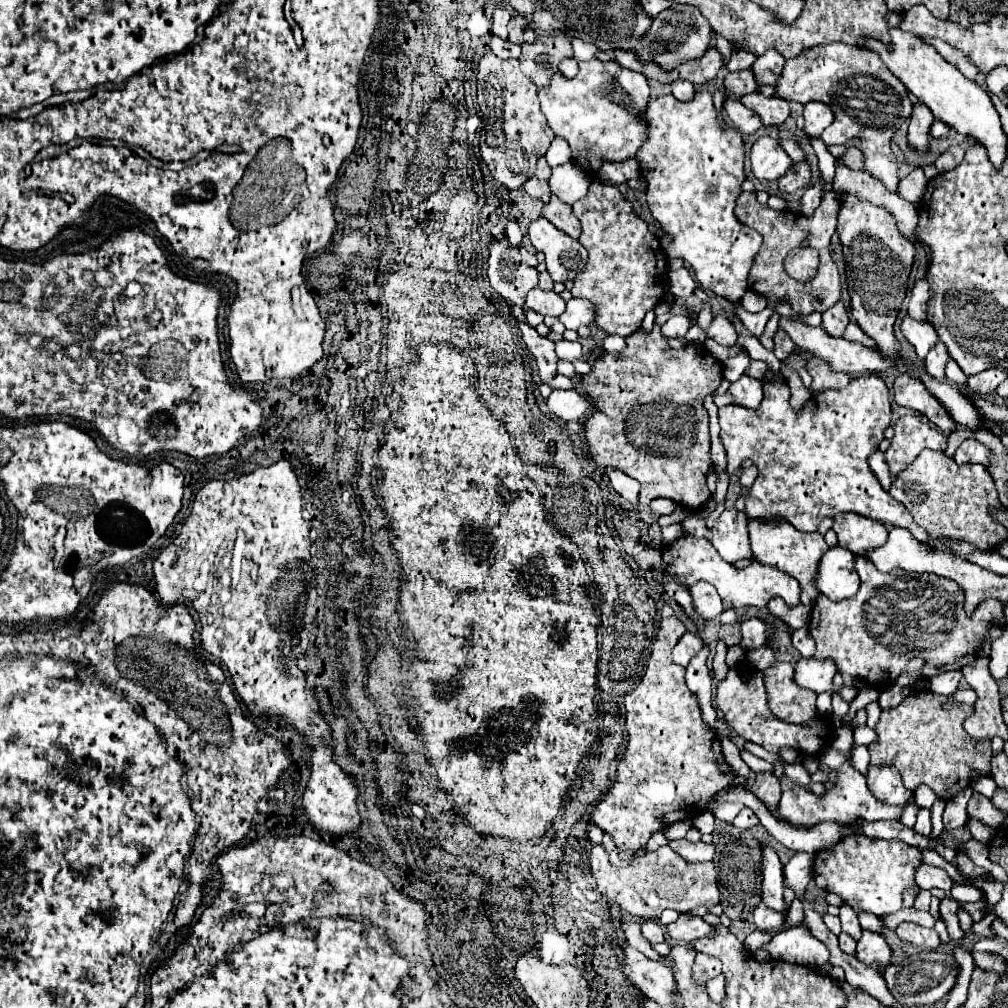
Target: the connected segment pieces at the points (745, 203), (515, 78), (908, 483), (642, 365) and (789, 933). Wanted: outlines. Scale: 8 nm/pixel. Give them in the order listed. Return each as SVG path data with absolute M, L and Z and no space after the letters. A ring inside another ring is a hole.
M742 192L740 198L736 200L736 218L740 222L744 222L744 226L760 232L764 238L762 246L752 262L750 274L748 274L748 288L762 294L764 298L774 298L774 300L790 304L792 310L800 316L808 316L812 312L826 312L828 308L832 308L840 300L840 274L836 270L836 264L830 258L830 248L828 248L830 238L836 230L836 214L838 214L836 192L824 194L824 200L820 202L820 206L816 208L812 218L799 213L794 216L788 210L780 210L780 212L772 210L772 208L756 202L756 192L752 192L752 194ZM800 244L816 248L820 254L820 270L812 282L798 282L784 272L786 254Z
M488 52L476 64L476 116L470 120L474 132L480 134L478 148L480 158L492 172L492 176L510 190L522 188L522 184L534 174L538 156L546 154L554 132L548 128L540 110L538 88L524 78L518 60L500 60Z
M924 450L890 486L890 494L904 504L916 524L928 530L932 538L964 540L978 550L996 550L1006 540L1006 528L992 520L988 508L1000 508L994 480L980 464L958 466L944 452Z
M654 324L652 332L640 328L632 336L626 336L626 348L622 352L602 352L602 356L592 362L592 370L580 376L580 382L592 400L592 414L584 424L584 438L592 460L600 468L618 468L638 480L640 504L644 506L662 496L686 510L700 510L710 498L706 478L712 468L708 414L702 400L722 382L722 366L708 348L704 344L684 344L680 350L674 350Z
M804 924L776 934L762 949L768 950L774 960L798 960L794 964L804 964L810 968L820 968L822 964L826 964L824 958L830 958L828 948L820 940L816 940Z

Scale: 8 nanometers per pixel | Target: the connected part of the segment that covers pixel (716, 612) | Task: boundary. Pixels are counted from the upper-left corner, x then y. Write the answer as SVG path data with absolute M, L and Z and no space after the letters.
M696 582L694 586L690 586L690 594L694 598L694 606L696 606L698 614L704 620L712 620L722 614L724 606L722 606L722 600L720 600L716 588L712 588L712 584Z

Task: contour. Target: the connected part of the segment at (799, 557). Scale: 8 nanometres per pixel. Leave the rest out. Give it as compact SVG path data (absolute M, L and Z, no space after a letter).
M748 520L748 532L750 532L750 544L754 552L754 560L764 564L764 566L774 566L790 576L794 576L800 586L802 586L802 604L812 606L812 602L818 598L818 588L816 588L816 568L820 564L820 556L828 550L824 536L818 532L806 534L806 532L796 532L792 524L782 522L782 520Z

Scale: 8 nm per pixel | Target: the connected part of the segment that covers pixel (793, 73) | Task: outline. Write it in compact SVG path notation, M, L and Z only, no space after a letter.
M826 44L810 48L796 58L786 60L776 84L776 98L806 104L810 100L824 102L834 112L834 122L822 132L826 144L846 144L850 138L860 138L856 148L864 154L862 170L880 180L888 192L898 194L896 154L890 148L890 138L898 126L912 114L912 102L906 86L882 64L880 56L846 44Z

